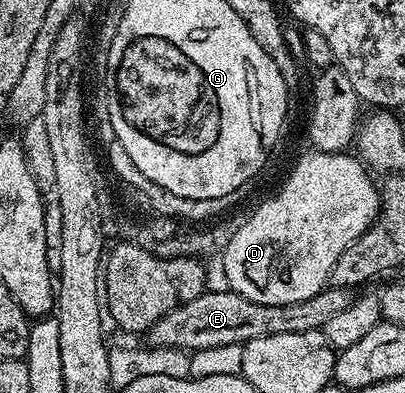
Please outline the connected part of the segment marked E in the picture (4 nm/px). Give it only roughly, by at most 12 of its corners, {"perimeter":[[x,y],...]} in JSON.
{"perimeter":[[328,285],[297,304],[207,290],[146,331],[186,352],[322,330],[352,291]]}

